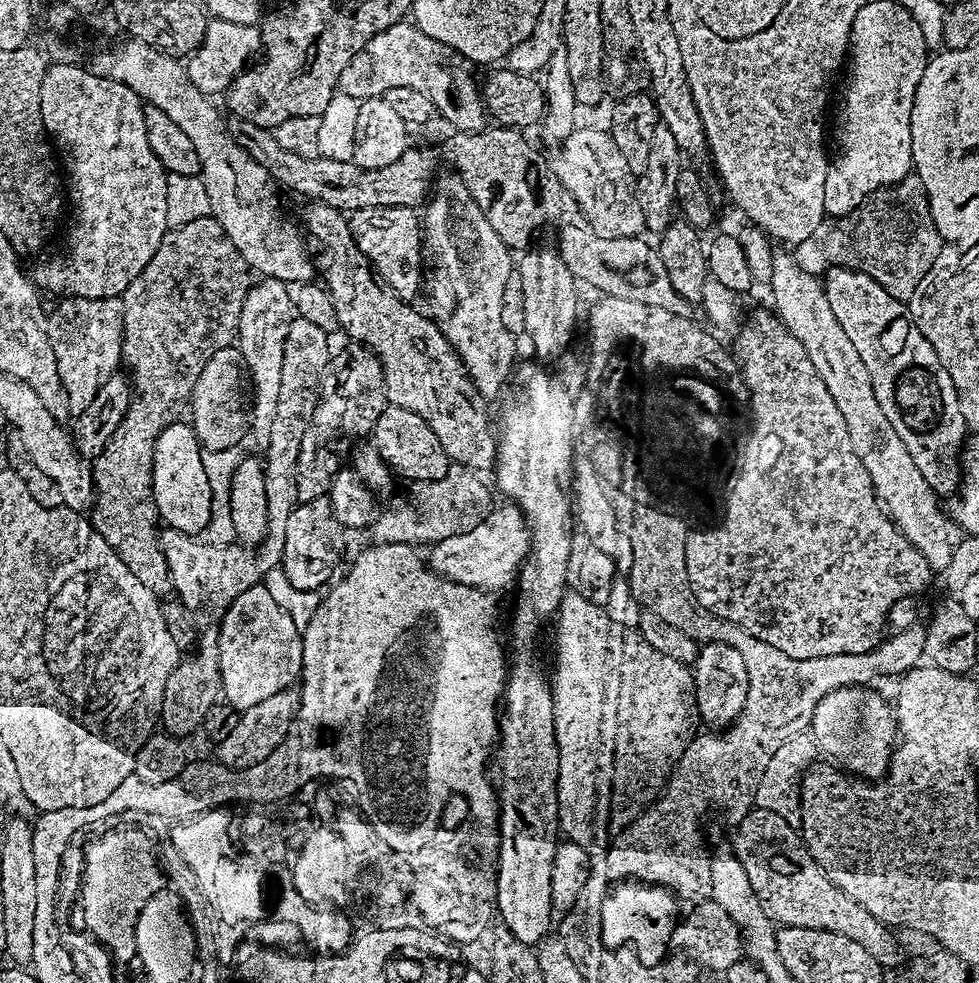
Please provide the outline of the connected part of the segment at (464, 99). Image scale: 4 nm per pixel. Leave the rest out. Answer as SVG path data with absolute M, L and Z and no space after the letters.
M397 22L373 33L344 70L338 81L338 92L349 96L349 101L359 102L375 96L387 97L388 92L402 86L410 86L434 102L441 117L448 119L453 129L477 132L486 124L486 109L478 80L472 77L465 57L450 46L430 38L415 23Z

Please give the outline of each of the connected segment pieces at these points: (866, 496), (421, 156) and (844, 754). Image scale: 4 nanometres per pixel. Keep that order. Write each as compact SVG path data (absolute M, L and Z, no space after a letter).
M756 316L756 320L744 328L744 336L740 336L740 356L744 356L744 368L748 368L748 384L752 384L752 392L756 392L756 428L752 428L752 440L748 440L748 448L744 448L744 456L740 456L740 476L736 476L736 484L732 484L732 504L728 504L728 524L724 524L724 528L716 528L716 532L686 536L686 570L692 589L696 597L723 620L741 624L764 642L778 645L796 658L818 658L826 654L857 652L875 647L885 635L886 610L894 598L914 588L924 588L929 583L928 559L897 527L896 521L876 495L876 488L868 488L868 472L864 472L860 456L852 452L848 428L844 428L844 420L840 420L840 412L836 412L832 396L824 392L820 376L812 372L812 364L808 364L808 356L804 356L804 348L800 348L792 336L784 336L784 328L780 328L776 320L768 320L768 316Z
M409 146L402 154L402 158L398 158L398 162L372 169L359 168L351 162L342 164L321 159L318 164L319 172L315 163L296 162L291 168L287 164L289 161L284 160L277 162L276 172L284 179L283 187L289 193L297 197L305 196L308 200L317 200L317 205L341 214L349 214L348 212L363 214L372 211L373 208L415 209L416 202L421 203L429 195L434 177L437 175L435 154L428 148L416 146Z
M855 686L834 690L818 704L810 721L811 727L820 731L826 751L837 756L845 769L855 770L868 778L879 777L888 771L890 749L898 739L893 705L889 701L887 704L874 689Z

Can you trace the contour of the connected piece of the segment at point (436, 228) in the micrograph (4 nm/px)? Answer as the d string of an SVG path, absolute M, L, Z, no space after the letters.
M455 174L442 176L423 205L422 244L436 255L441 270L448 275L446 283L452 288L454 307L448 324L443 325L444 335L463 360L476 389L492 398L507 382L516 360L517 337L502 322L502 290L506 290L506 278L514 271L514 256L498 238L494 226L486 222L486 214L474 202L466 182Z

